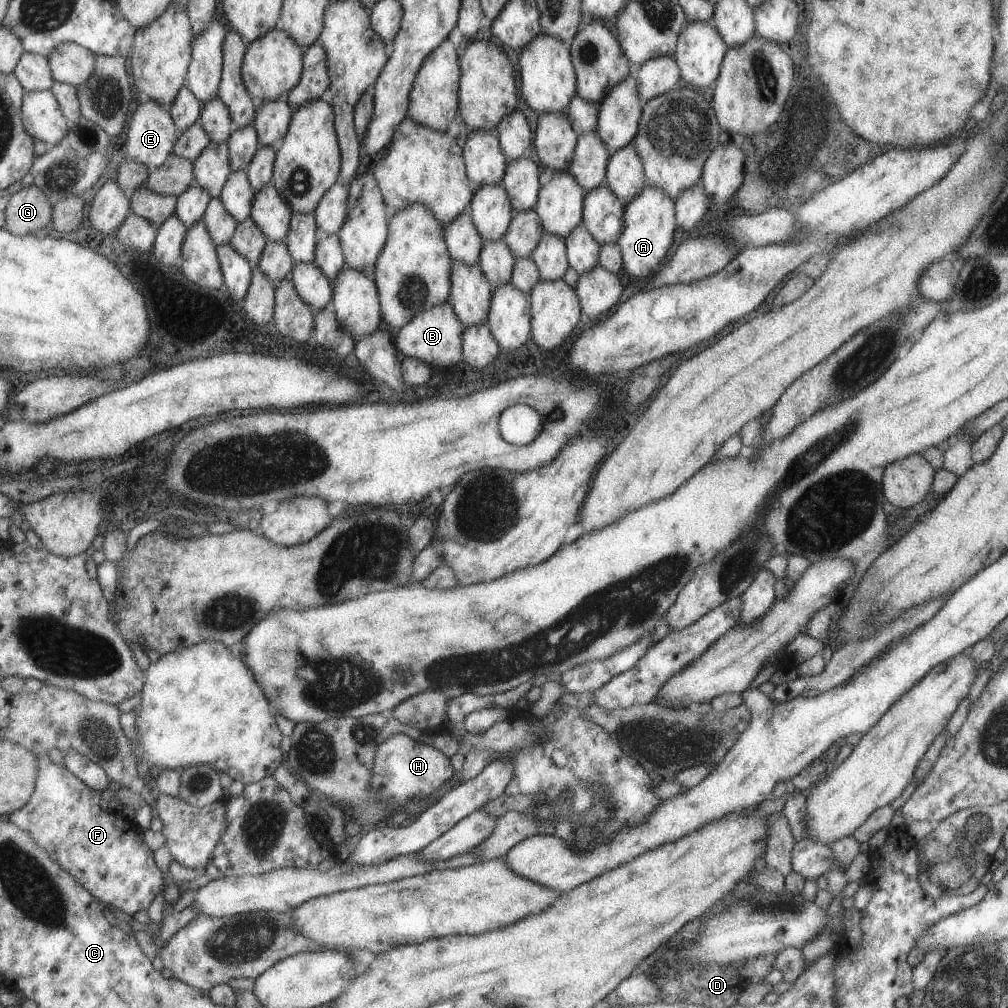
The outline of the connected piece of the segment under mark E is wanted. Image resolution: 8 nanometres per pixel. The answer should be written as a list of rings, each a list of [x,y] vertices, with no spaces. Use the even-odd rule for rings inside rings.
[[[142,98],[128,123],[127,137],[123,144],[125,156],[144,164],[148,170],[158,167],[172,152],[173,145],[179,135],[178,128],[171,120],[167,107],[156,100]]]

